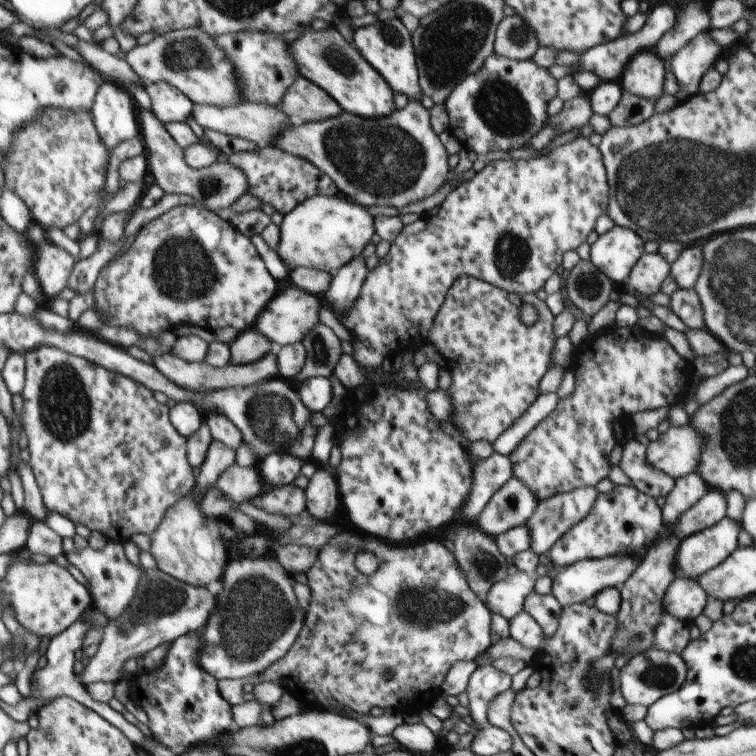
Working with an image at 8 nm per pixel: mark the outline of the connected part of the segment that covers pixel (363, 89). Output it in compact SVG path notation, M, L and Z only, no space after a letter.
M335 24L325 31L316 31L311 27L302 30L302 35L289 43L289 53L299 74L323 88L343 111L364 118L378 118L388 116L395 110L394 91L353 43L340 35Z

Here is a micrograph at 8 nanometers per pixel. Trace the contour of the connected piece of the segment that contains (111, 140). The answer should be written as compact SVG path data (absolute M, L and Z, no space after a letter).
M105 80L91 108L99 135L107 147L140 136L138 106L126 88Z

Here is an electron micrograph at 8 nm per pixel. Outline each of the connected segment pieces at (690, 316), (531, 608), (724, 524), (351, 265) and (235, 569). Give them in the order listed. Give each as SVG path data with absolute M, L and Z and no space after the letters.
M679 288L672 294L669 307L690 329L704 328L703 306L695 289Z
M534 590L528 594L523 604L523 610L540 625L546 639L558 630L562 609L554 595L540 596Z
M726 516L713 527L683 538L675 554L676 575L694 581L702 573L724 562L739 547L738 537L741 530L741 523L734 522Z
M362 255L352 259L335 272L325 298L334 314L351 307L360 294L363 282L369 273L366 259Z
M271 555L270 558L248 558L238 556L230 559L221 578L222 592L215 598L215 607L207 618L204 629L200 631L201 645L197 663L217 681L220 679L244 678L259 675L273 662L282 658L294 644L298 635L305 629L307 615L298 605L294 595L295 581L291 574Z

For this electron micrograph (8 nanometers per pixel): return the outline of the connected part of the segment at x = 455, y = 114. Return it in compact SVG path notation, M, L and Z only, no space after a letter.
M494 52L485 60L482 68L478 72L476 72L476 74L465 76L463 81L454 87L454 90L450 93L450 96L445 100L440 109L441 111L446 110L449 116L447 130L452 130L451 134L457 136L458 142L462 142L464 148L474 151L479 156L484 157L487 152L494 152L494 150L504 150L504 152L506 152L512 150L512 148L517 149L526 146L527 142L537 132L540 132L541 128L546 124L549 117L546 109L550 100L552 100L555 96L557 96L557 80L550 75L548 69L538 66L532 59L521 61L505 56L500 56L499 54L496 54Z

